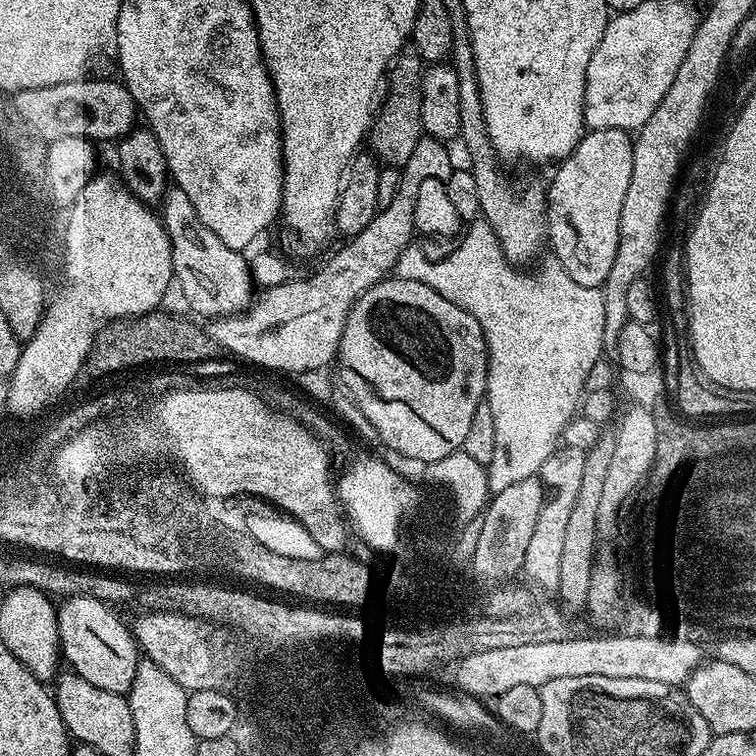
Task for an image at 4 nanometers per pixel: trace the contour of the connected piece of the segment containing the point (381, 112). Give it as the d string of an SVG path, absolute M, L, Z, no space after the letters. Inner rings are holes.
M405 50L392 61L390 71L387 73L387 83L392 83L392 89L388 92L388 97L384 100L384 105L379 105L375 113L371 129L366 137L367 143L372 143L370 148L371 155L377 161L383 162L388 166L403 166L414 151L414 146L418 146L420 137L423 133L422 118L420 117L420 77L422 75L422 61L419 54L414 50Z

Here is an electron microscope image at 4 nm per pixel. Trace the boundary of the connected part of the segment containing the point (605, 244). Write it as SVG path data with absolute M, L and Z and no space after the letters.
M593 128L585 134L578 142L578 146L569 154L565 160L559 161L556 173L552 176L552 185L546 188L546 240L550 245L551 251L562 262L566 274L578 282L578 286L590 286L591 288L600 288L607 282L607 275L610 274L610 268L614 263L615 254L618 251L619 244L619 219L622 215L622 202L625 201L627 186L630 183L631 162L632 162L633 137L629 133L622 131L621 128Z

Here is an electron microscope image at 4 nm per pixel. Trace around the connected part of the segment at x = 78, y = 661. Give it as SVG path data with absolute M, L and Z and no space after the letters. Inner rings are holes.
M70 597L56 609L60 651L67 667L86 682L102 690L127 693L134 682L138 663L138 647L133 629L116 618L108 604L96 597Z

